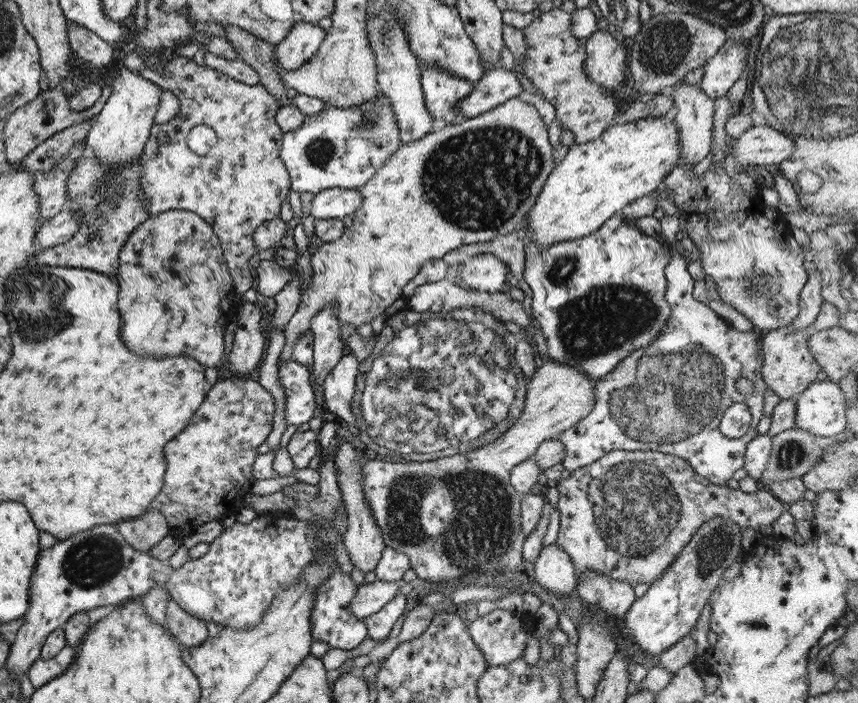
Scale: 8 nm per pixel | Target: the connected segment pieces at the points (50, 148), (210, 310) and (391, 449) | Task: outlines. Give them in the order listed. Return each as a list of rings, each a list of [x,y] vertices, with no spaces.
[[[94,117],[85,119],[79,123],[74,123],[67,128],[56,132],[39,146],[35,147],[18,164],[19,170],[31,172],[52,171],[57,163],[71,150],[73,143],[84,141]]]
[[[166,210],[148,215],[121,247],[113,277],[119,285],[117,306],[122,322],[119,338],[131,352],[143,358],[189,356],[209,368],[221,369],[226,363],[223,361],[223,327],[236,307],[232,278],[223,260],[218,236],[198,214]]]
[[[479,307],[454,308],[450,311],[441,312],[413,312],[404,308],[387,317],[383,329],[376,334],[375,344],[371,348],[371,352],[367,352],[367,358],[359,360],[358,363],[354,395],[351,399],[351,405],[349,405],[349,410],[351,410],[360,432],[357,437],[367,448],[375,448],[375,456],[387,456],[387,461],[405,461],[407,454],[409,454],[410,461],[437,460],[457,453],[461,454],[479,449],[493,442],[517,421],[521,410],[523,410],[526,379],[523,377],[523,372],[520,372],[519,368],[515,366],[515,360],[511,358],[512,350],[515,349],[515,343],[520,336],[520,334],[509,333],[503,322]]]

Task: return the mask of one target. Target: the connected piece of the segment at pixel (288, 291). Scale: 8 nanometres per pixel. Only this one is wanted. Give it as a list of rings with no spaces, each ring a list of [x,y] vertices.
[[[289,268],[289,273],[291,273],[289,282],[277,294],[272,296],[275,301],[275,307],[269,324],[272,328],[281,331],[283,331],[284,326],[297,310],[300,299],[298,275],[294,274],[291,268]]]

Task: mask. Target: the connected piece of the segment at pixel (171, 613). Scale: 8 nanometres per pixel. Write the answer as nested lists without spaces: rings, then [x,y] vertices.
[[[172,599],[166,604],[165,628],[184,647],[197,646],[208,637],[205,621],[191,617]]]

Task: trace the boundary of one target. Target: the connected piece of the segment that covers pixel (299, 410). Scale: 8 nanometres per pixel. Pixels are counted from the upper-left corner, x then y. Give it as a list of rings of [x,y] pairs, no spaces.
[[[276,361],[278,382],[285,392],[284,419],[286,424],[307,423],[318,415],[315,390],[309,370],[295,361]]]

